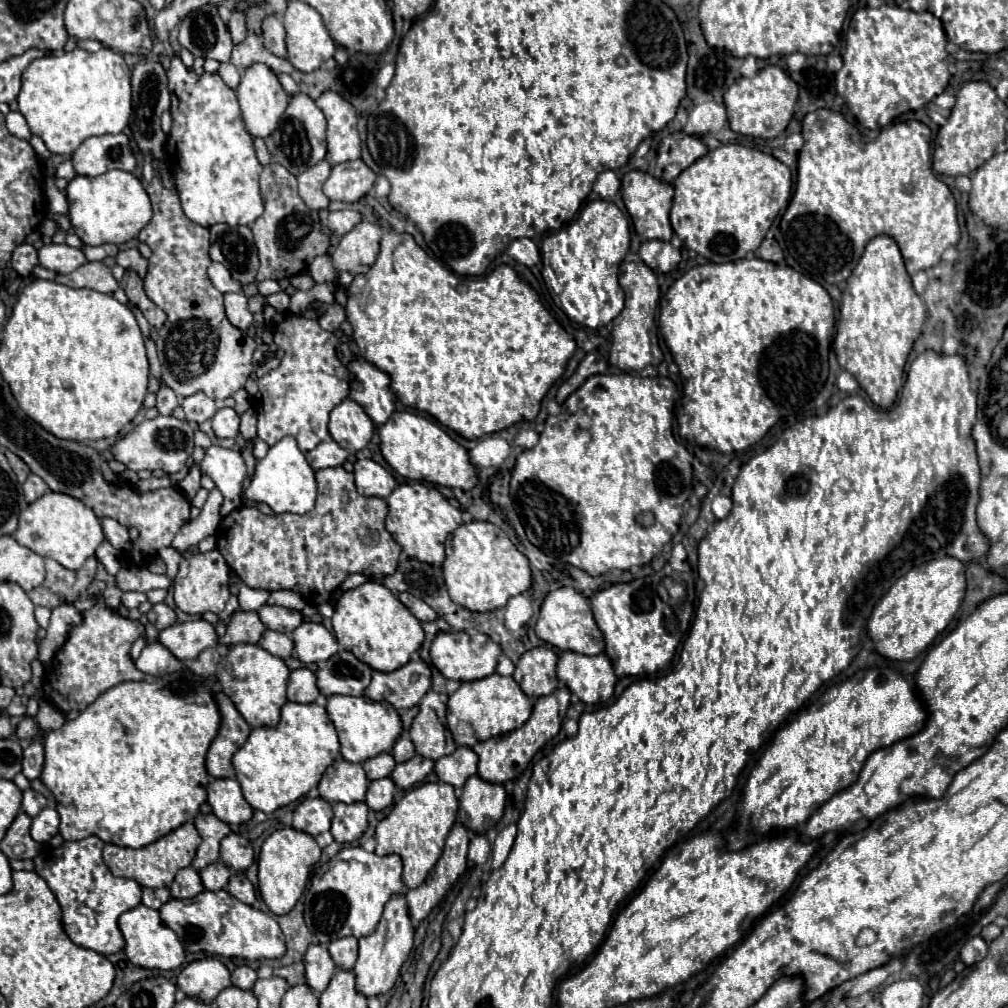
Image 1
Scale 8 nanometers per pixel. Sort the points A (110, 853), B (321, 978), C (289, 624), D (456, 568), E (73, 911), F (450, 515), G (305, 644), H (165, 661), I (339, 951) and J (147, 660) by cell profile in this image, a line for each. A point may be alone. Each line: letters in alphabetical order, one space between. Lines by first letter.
A
B
C
D
E
F
G
H J
I

